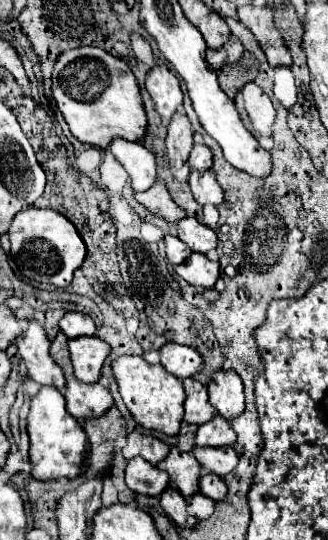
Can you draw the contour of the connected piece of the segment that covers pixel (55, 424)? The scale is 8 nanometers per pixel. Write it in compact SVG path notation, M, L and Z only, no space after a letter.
M43 386L35 396L29 398L29 416L27 416L27 432L31 438L29 460L31 474L37 480L53 480L53 478L75 478L83 472L83 454L87 452L87 436L81 424L67 414L65 398L53 386Z

